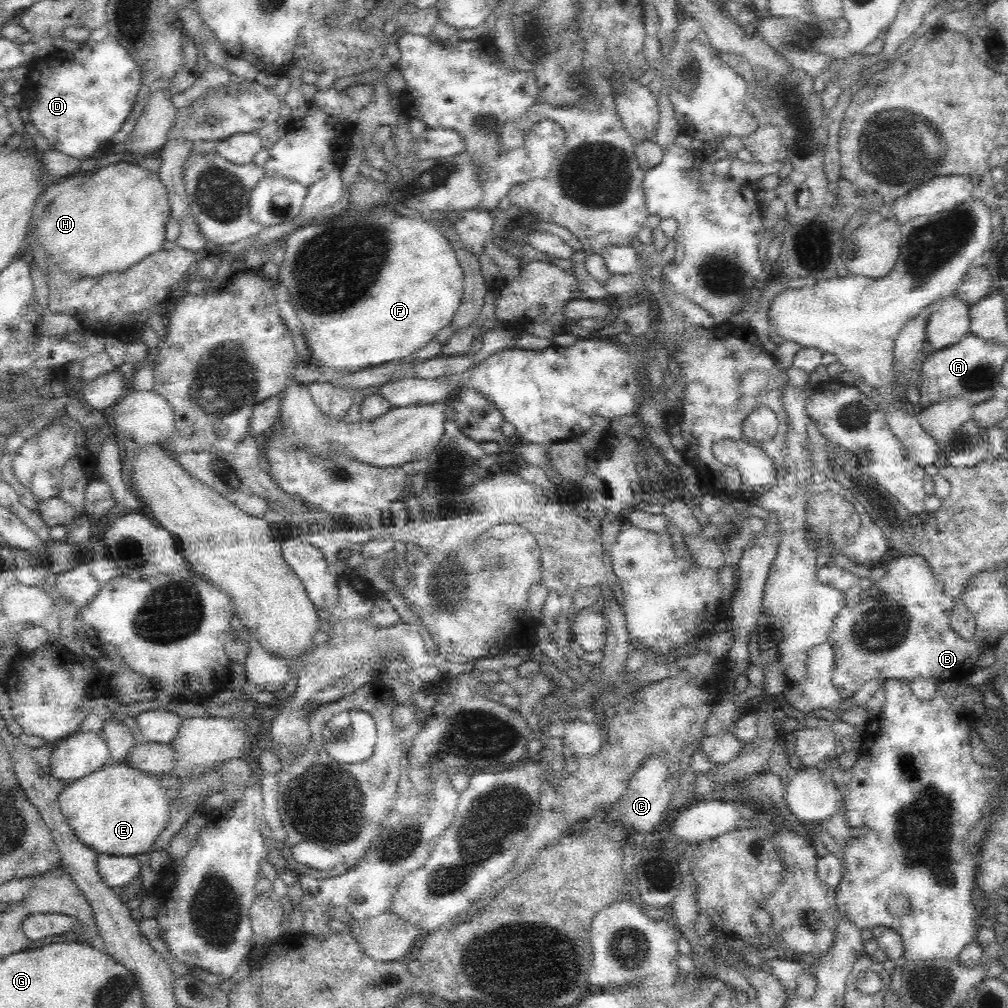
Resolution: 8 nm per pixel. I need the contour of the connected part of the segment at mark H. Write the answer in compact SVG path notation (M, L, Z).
M119 161L110 166L100 167L98 172L93 174L82 174L82 176L70 176L60 179L58 182L49 184L49 188L42 192L42 196L36 200L32 218L30 220L30 228L28 229L28 238L30 244L36 242L44 249L47 260L52 259L58 268L62 269L66 275L73 276L74 278L81 277L98 277L106 275L108 272L115 272L116 270L127 270L130 266L137 264L140 260L152 256L154 253L162 250L162 244L166 240L166 224L171 218L171 207L168 189L162 182L161 176L157 172L151 172L142 165L130 164L130 162Z

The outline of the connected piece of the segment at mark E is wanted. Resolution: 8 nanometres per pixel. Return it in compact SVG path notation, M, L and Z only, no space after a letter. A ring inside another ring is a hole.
M109 762L100 770L64 785L64 790L59 794L61 813L78 840L96 853L112 856L148 853L158 834L168 825L171 801L166 796L166 789L162 787L158 777L130 767L126 762L117 765Z

